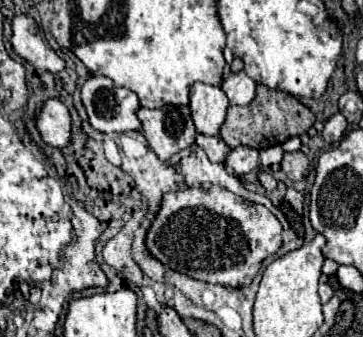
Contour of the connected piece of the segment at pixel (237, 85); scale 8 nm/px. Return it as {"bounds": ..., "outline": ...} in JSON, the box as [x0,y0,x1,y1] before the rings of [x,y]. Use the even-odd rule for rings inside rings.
{"bounds":[222,71,256,105],"outline":[[[244,71],[230,73],[222,81],[222,91],[230,99],[230,103],[236,103],[236,105],[248,105],[254,99],[254,89],[256,89],[256,83]]]}

